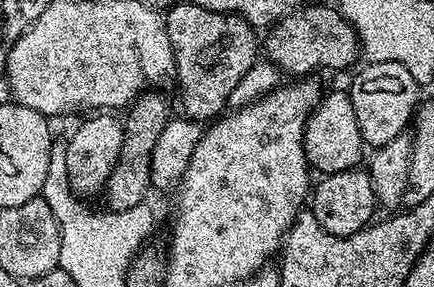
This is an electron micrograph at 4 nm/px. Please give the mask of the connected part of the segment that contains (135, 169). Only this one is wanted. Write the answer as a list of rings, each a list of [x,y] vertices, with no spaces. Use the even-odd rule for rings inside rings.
[[[143,91],[125,113],[127,116],[124,116],[120,154],[116,158],[116,166],[112,166],[112,174],[106,180],[104,189],[107,204],[105,207],[111,212],[128,210],[129,207],[136,206],[147,199],[146,191],[151,191],[150,163],[156,140],[172,119],[169,102],[158,92],[161,91]]]

